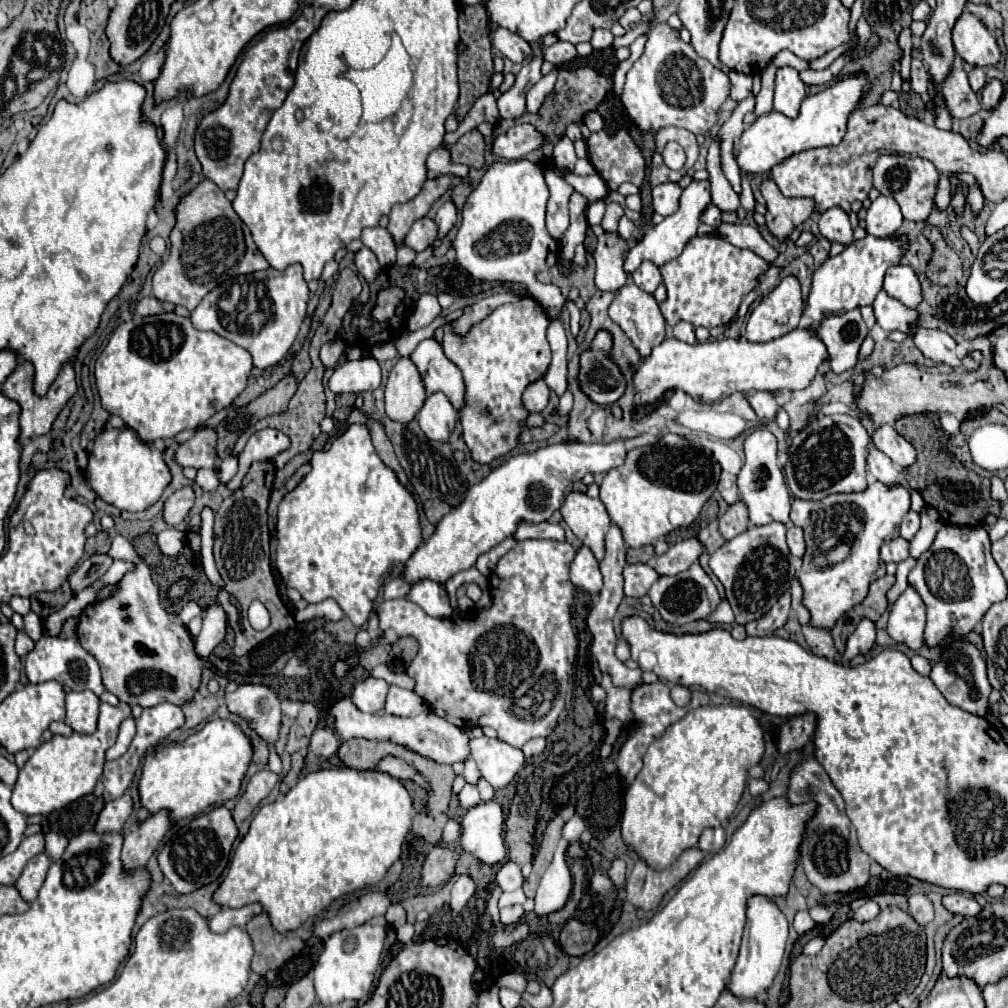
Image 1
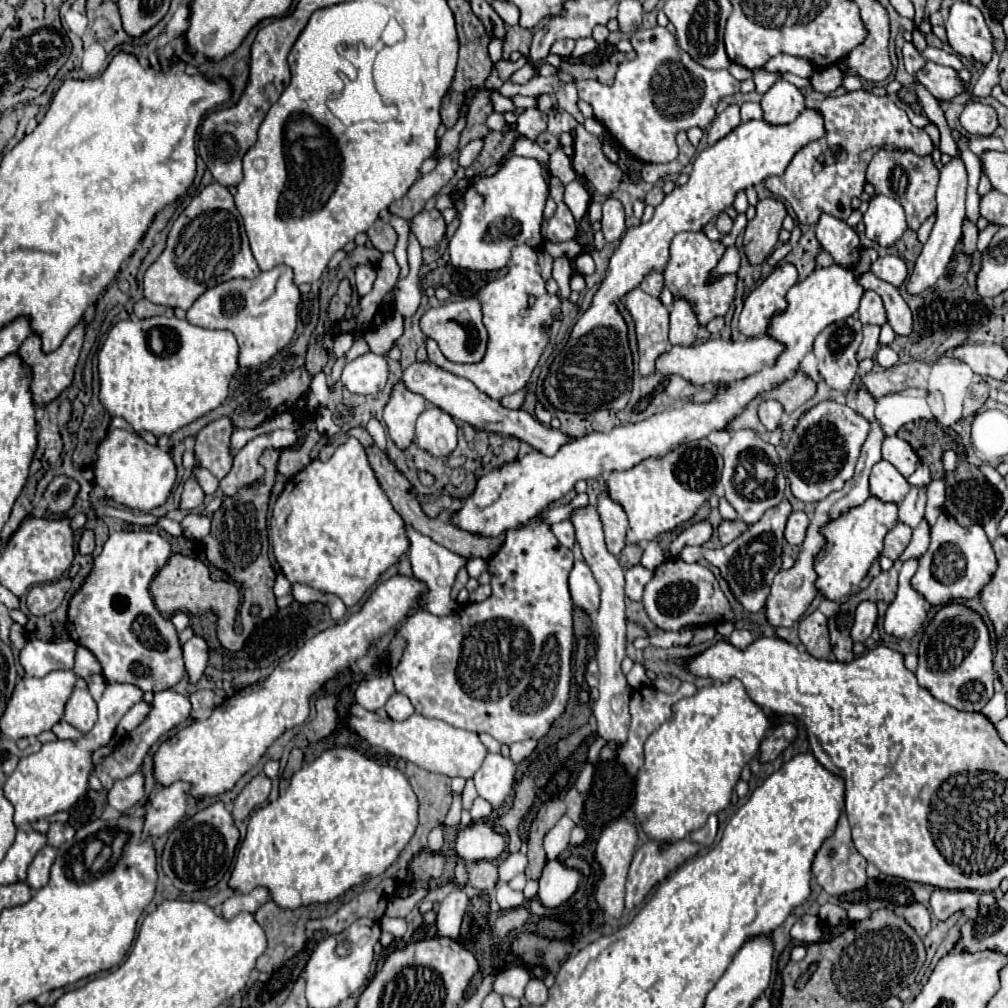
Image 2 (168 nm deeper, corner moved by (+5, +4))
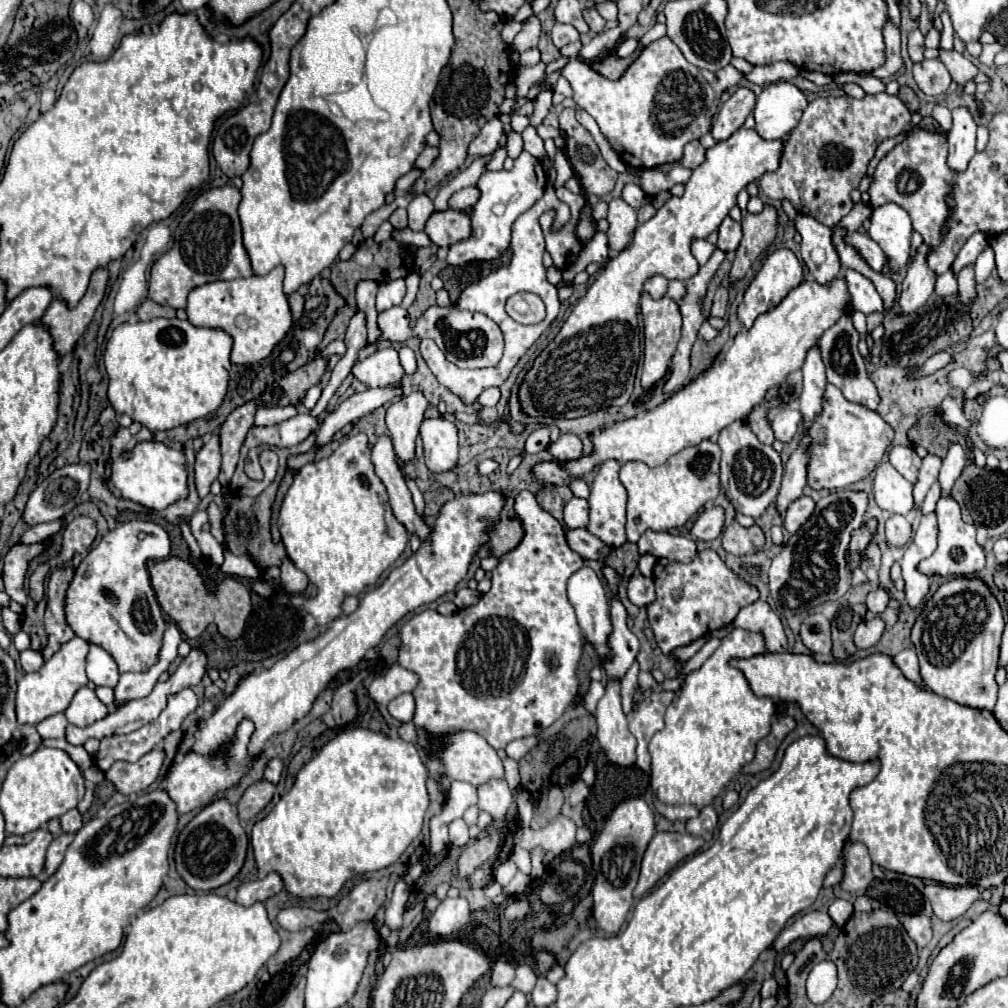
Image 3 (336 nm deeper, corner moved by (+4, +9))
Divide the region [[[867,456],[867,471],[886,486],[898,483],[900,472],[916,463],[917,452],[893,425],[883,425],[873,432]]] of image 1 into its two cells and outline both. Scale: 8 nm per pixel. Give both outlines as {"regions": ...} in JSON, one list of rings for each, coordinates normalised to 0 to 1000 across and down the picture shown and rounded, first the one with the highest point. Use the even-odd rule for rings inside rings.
{"regions":[[[[876,422],[866,429],[865,442],[877,448],[894,466],[909,459],[910,448],[903,438],[899,438],[886,422]]],[[[863,441],[860,452],[860,467],[867,472],[870,478],[884,483],[891,479],[891,472],[895,466],[877,448]]]]}

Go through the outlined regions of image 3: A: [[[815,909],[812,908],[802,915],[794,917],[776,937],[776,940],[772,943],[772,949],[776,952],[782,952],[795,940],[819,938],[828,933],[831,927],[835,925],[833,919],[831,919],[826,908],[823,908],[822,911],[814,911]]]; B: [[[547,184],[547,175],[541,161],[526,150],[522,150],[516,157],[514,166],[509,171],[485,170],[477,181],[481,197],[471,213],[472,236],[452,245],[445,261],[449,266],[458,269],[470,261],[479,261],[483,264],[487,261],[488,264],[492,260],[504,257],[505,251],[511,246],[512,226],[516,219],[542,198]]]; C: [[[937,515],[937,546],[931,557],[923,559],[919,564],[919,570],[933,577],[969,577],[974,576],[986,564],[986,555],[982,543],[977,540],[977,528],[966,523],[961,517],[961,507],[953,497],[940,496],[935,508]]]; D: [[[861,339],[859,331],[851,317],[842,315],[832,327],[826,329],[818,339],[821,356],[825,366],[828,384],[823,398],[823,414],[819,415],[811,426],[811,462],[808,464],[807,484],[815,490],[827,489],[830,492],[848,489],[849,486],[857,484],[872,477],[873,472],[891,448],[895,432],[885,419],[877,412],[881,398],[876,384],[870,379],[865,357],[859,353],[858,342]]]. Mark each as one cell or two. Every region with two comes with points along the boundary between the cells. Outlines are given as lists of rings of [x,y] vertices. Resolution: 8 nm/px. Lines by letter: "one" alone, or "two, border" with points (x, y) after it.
A: one
B: one
C: one
D: two, border (828, 384), (833, 384), (849, 400), (876, 411)

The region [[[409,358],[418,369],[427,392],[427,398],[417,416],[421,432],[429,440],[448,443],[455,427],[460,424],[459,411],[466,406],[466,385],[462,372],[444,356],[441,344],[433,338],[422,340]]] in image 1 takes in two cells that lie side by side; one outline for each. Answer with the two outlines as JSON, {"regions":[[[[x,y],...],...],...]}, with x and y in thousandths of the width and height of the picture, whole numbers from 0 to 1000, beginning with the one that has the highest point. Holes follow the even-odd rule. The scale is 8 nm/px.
{"regions":[[[[430,335],[419,337],[406,354],[415,366],[424,391],[438,389],[452,408],[462,403],[462,382],[456,366],[442,353]]],[[[438,389],[424,391],[414,418],[418,429],[421,429],[426,437],[444,439],[451,424],[456,421],[455,408],[450,406]]]]}

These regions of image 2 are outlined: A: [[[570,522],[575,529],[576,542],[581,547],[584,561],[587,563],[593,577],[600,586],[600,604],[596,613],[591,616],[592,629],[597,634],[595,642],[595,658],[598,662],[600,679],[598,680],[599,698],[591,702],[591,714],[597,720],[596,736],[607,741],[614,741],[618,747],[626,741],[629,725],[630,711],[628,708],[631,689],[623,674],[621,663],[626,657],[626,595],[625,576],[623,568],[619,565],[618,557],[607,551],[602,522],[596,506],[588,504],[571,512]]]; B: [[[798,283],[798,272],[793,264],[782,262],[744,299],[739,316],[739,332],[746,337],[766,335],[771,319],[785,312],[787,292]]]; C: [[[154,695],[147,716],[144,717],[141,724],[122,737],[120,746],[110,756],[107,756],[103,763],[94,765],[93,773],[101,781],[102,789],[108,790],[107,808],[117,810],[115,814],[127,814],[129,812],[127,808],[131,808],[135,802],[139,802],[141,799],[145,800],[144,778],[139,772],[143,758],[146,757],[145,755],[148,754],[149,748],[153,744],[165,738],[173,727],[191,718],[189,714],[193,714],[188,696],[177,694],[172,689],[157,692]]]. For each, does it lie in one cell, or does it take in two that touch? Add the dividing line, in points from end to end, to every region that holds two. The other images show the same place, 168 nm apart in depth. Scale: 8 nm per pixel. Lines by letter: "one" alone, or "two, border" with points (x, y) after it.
A: one
B: one
C: two, border (138, 771), (134, 771), (125, 778), (119, 779), (108, 791)

